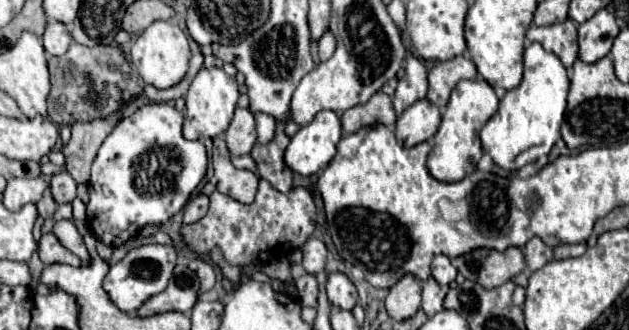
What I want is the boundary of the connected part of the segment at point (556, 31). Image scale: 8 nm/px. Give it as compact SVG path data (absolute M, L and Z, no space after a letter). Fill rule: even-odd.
M567 19L565 23L559 25L549 25L549 27L537 27L531 25L527 31L529 41L537 41L543 45L545 51L553 53L559 57L559 61L571 69L571 65L577 61L577 25Z

